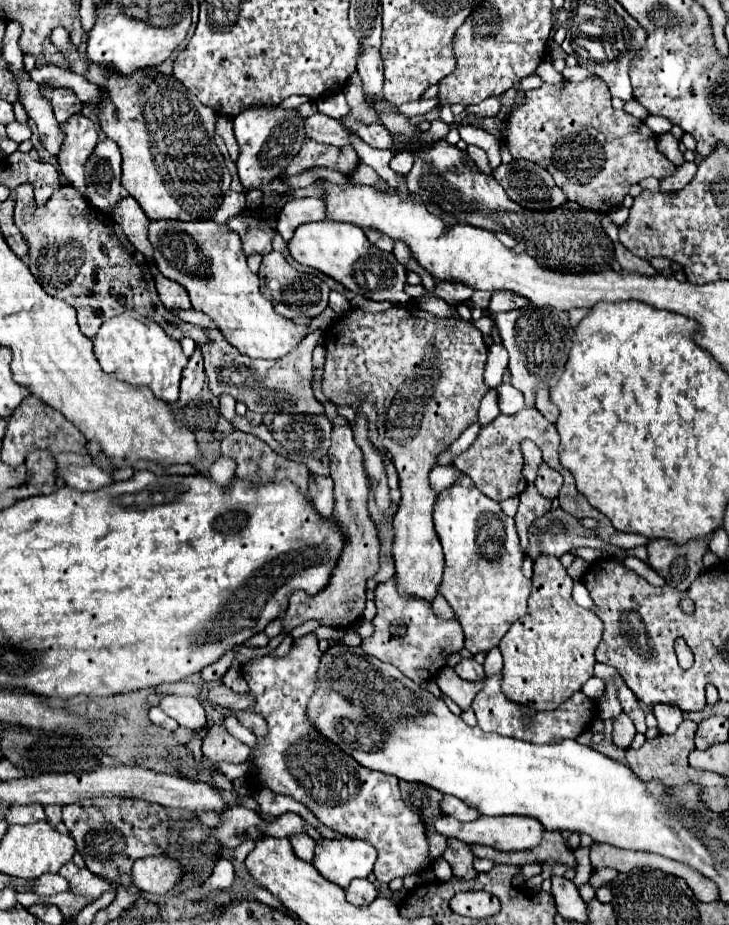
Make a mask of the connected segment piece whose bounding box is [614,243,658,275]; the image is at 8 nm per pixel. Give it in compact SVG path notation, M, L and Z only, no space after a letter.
M616 243L614 247L614 255L616 255L616 261L622 265L622 269L626 273L638 273L638 275L658 275L658 271L646 261L646 259L640 259L636 255L632 255L628 249L624 249L620 243Z

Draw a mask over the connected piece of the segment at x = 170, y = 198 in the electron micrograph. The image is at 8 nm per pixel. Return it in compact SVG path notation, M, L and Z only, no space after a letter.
M148 69L148 71L136 71L136 75L130 77L122 77L122 75L112 75L112 71L108 73L108 83L104 85L106 89L106 99L98 105L100 107L100 127L102 131L110 137L116 139L120 153L122 153L122 185L124 189L140 203L142 211L146 213L146 217L150 221L160 221L160 219L178 219L178 221L206 221L212 219L216 209L222 205L222 199L226 195L226 191L230 189L230 171L224 165L224 157L218 151L216 143L214 143L214 123L216 123L216 111L212 111L212 107L206 107L204 103L200 103L180 81L176 81L172 75L162 75L158 69Z

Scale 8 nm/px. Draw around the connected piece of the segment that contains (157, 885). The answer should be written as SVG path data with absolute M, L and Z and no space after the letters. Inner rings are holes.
M154 855L136 859L130 871L132 883L144 893L168 893L180 879L180 865L168 855Z

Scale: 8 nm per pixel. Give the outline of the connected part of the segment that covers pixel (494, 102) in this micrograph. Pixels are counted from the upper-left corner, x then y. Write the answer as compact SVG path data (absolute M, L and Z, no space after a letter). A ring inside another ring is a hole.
M488 97L478 105L468 105L466 113L474 113L474 115L482 115L482 117L496 117L500 111L498 107L500 107L498 97Z

